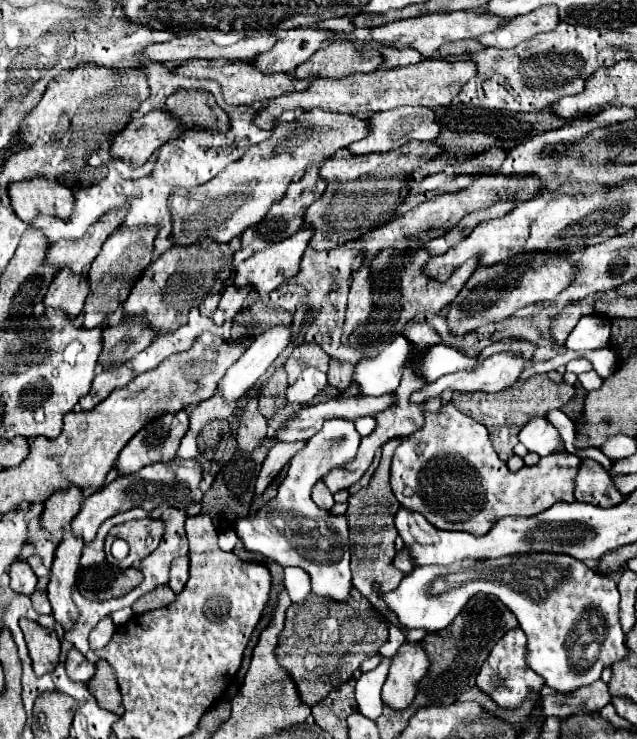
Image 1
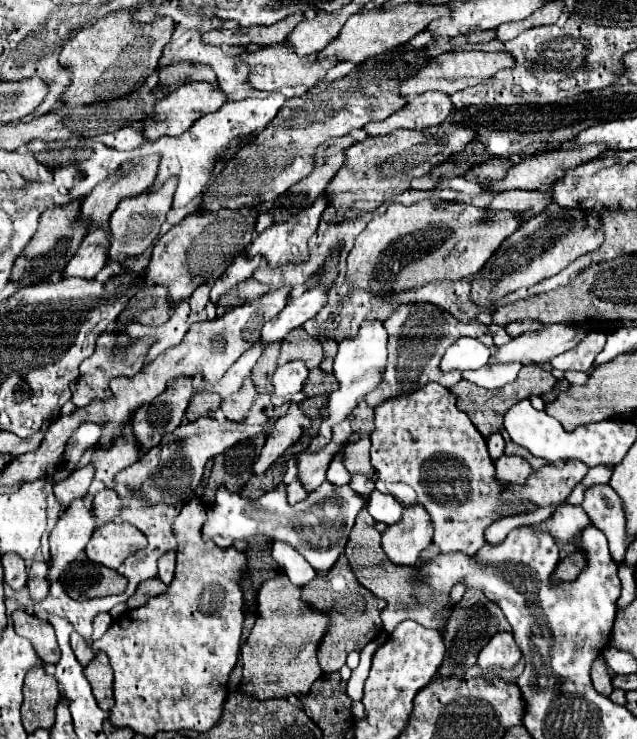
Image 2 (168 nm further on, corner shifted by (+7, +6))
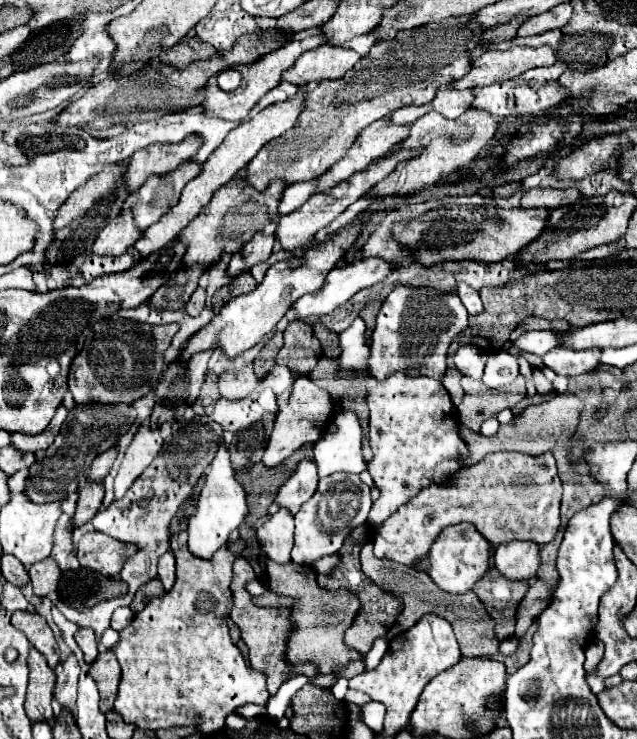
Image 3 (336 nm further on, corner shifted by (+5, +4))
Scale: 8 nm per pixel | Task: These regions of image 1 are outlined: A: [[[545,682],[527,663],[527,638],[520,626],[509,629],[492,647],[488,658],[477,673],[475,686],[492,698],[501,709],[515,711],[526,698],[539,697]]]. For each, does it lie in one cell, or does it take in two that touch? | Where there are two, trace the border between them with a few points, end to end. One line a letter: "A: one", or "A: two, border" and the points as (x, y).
A: one

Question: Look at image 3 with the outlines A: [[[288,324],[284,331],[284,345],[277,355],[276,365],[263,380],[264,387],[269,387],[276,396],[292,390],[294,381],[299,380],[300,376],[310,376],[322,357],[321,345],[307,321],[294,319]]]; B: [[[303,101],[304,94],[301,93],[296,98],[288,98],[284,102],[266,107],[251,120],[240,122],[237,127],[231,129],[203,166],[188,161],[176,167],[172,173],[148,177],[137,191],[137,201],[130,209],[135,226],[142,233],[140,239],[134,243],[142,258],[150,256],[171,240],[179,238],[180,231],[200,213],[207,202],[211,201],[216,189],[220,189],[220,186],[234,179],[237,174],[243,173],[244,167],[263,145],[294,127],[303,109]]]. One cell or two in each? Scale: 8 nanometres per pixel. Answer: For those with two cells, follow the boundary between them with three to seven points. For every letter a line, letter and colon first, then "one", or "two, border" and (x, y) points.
A: two, border (276, 364), (283, 364), (300, 375)
B: two, border (200, 166), (200, 170), (182, 189), (178, 200), (159, 220), (151, 224), (142, 233)

